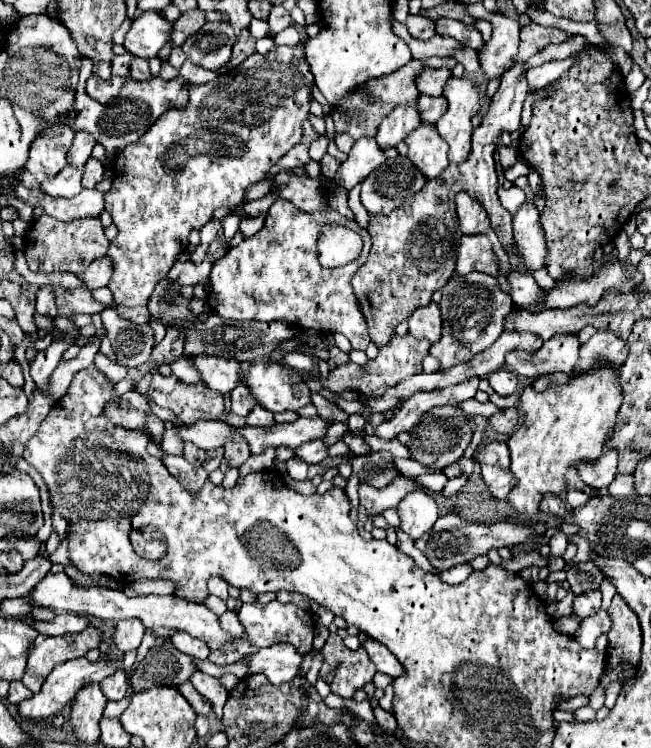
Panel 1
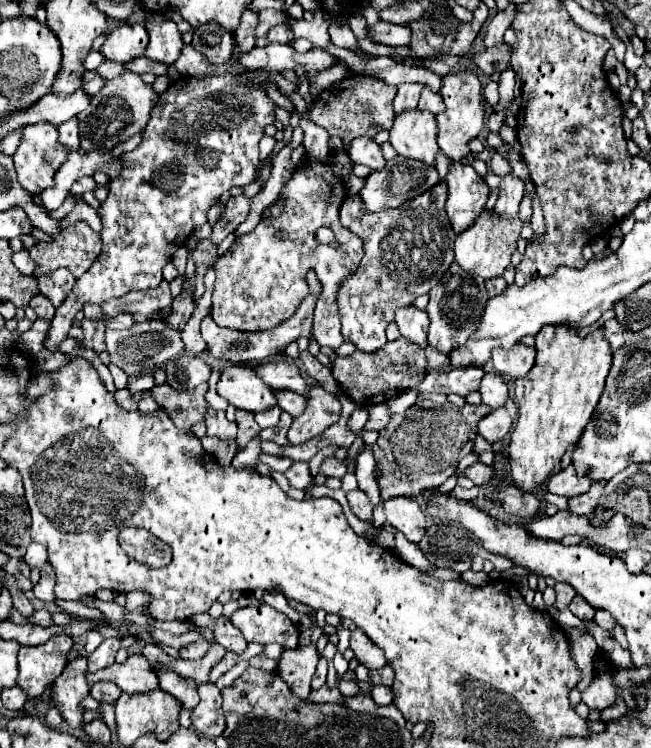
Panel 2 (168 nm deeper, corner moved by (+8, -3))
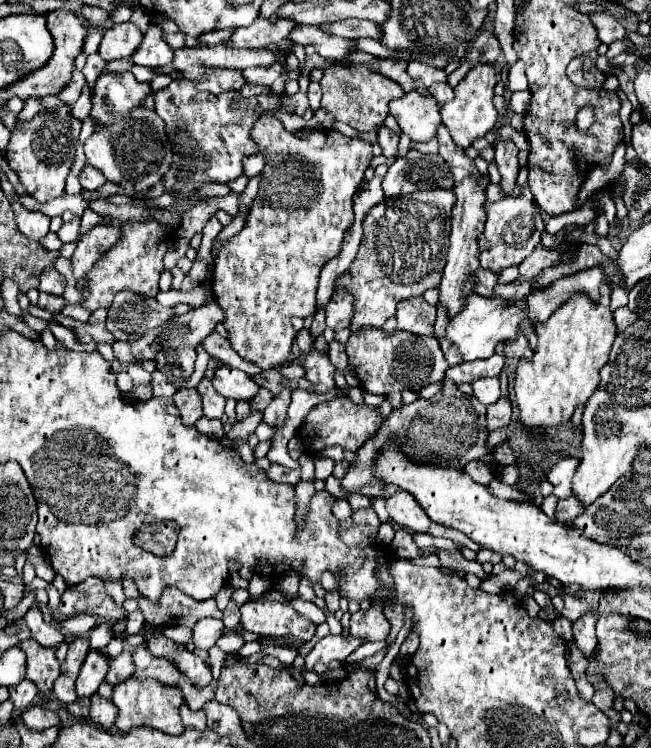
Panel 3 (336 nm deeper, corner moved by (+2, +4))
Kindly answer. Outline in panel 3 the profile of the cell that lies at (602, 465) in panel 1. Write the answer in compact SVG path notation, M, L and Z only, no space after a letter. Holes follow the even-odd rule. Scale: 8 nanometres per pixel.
M566 457L566 459L560 459L548 473L548 481L554 485L554 495L558 499L566 499L570 497L570 487L572 487L572 477L574 477L574 471L578 467L578 459L576 457Z

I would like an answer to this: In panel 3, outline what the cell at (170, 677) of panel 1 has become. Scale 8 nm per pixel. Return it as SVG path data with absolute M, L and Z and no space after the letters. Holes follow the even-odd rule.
M230 633L230 635L224 635L222 639L218 639L216 645L226 653L238 653L240 647L244 645L244 639L240 633Z

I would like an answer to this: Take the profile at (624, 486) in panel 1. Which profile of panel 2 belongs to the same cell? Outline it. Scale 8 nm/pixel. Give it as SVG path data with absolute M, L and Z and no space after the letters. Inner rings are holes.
M594 482L586 494L570 498L568 510L572 514L578 514L578 516L592 514L592 510L596 510L596 506L598 506L598 500L600 500L600 496L604 492L604 486L606 486L606 482Z

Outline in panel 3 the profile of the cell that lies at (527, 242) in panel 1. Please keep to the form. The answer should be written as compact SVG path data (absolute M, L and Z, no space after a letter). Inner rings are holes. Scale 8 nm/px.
M498 139L494 149L496 149L496 165L502 175L500 187L506 193L510 193L516 187L516 177L518 177L518 147L512 141Z

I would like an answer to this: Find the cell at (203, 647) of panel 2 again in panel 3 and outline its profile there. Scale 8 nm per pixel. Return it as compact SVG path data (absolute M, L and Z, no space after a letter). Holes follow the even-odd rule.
M206 617L206 619L200 619L194 625L194 637L192 637L192 641L196 643L198 649L210 649L222 637L222 633L224 633L222 619Z

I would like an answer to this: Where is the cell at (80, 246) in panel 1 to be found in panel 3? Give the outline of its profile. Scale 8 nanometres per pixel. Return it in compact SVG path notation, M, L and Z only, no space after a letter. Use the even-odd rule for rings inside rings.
M96 225L86 235L82 235L82 239L78 241L76 253L72 255L74 277L82 279L82 275L86 275L92 269L92 265L108 249L112 249L116 245L120 235L122 235L122 231L118 227L106 227L106 225Z

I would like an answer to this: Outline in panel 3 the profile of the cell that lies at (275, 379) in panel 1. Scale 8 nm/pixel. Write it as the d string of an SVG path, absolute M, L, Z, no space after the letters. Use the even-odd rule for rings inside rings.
M226 365L218 367L214 377L212 377L212 385L214 389L224 395L226 399L236 399L236 401L248 401L258 393L258 385L252 381L252 377L248 377L242 371L230 369Z

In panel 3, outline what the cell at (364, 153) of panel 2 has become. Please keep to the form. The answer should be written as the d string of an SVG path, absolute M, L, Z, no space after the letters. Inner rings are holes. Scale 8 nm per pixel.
M380 127L378 129L378 143L380 143L380 147L382 147L386 157L396 157L396 153L398 153L398 139L400 139L400 135L396 131L392 131L388 127Z

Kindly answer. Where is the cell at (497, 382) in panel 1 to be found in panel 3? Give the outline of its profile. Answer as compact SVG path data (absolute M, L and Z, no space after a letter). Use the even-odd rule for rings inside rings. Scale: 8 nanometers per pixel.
M482 377L482 379L474 379L472 383L472 393L474 397L484 403L484 405L492 405L494 401L500 399L500 381L494 377Z

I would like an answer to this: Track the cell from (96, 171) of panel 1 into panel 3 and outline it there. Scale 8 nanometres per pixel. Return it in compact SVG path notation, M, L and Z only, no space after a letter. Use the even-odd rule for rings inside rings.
M88 165L82 169L82 173L80 173L80 185L82 185L82 189L96 191L96 189L100 189L104 183L106 183L106 179L104 179L102 171L98 171L98 169L94 169L94 167L88 167Z

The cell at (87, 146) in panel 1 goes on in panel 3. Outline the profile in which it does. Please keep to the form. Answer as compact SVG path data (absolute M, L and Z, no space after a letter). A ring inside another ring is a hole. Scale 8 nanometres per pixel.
M84 85L84 89L82 89L82 95L80 95L80 99L72 105L72 115L76 117L76 119L84 119L88 113L90 113L90 109L92 109L92 101L90 101L90 93L92 93L92 89L88 87L88 85Z

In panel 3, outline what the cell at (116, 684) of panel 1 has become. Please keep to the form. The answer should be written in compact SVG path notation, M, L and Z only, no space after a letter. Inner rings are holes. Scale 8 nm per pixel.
M124 649L118 657L112 657L112 659L110 659L106 681L108 681L110 685L116 685L116 683L120 683L122 679L128 679L130 675L134 675L134 661L132 661L132 653Z

